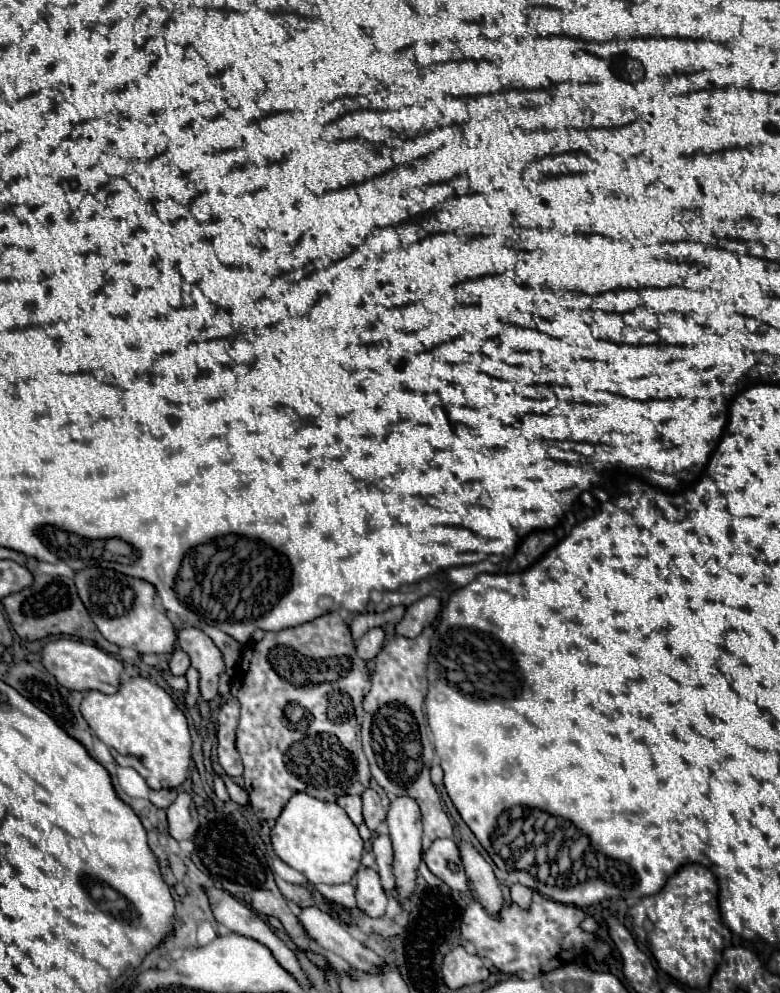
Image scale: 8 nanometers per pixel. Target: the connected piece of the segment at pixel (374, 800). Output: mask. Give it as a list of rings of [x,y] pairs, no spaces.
[[[365,790],[361,794],[361,800],[363,800],[363,818],[365,818],[365,824],[371,832],[375,832],[379,828],[379,824],[385,820],[385,810],[381,808],[379,804],[379,794],[375,790]]]

